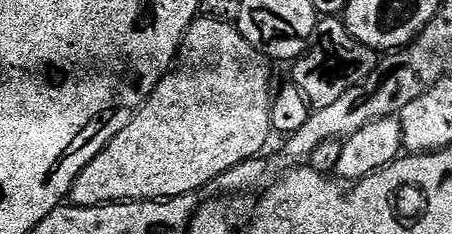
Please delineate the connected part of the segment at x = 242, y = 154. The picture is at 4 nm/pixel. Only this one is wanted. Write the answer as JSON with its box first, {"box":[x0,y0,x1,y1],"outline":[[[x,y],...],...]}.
{"box":[70,16,274,207],"outline":[[[197,16],[192,22],[192,26],[184,32],[184,38],[180,40],[180,52],[176,54],[175,62],[167,75],[158,83],[158,87],[154,87],[154,91],[146,99],[144,106],[137,111],[134,119],[125,129],[118,131],[118,135],[114,135],[114,139],[110,139],[110,143],[100,152],[90,163],[86,163],[86,167],[82,171],[82,175],[78,175],[78,179],[74,179],[74,187],[70,194],[71,204],[78,207],[98,207],[99,205],[111,205],[121,201],[162,201],[170,197],[178,195],[186,195],[187,193],[199,194],[203,185],[211,186],[218,179],[218,175],[222,175],[226,171],[230,171],[238,163],[243,161],[251,161],[264,149],[264,144],[268,141],[268,136],[273,136],[272,127],[272,99],[274,96],[274,84],[272,85],[272,69],[269,58],[259,53],[254,46],[247,41],[240,33],[235,25],[230,23],[222,23],[218,19],[210,19],[209,17]]]}

